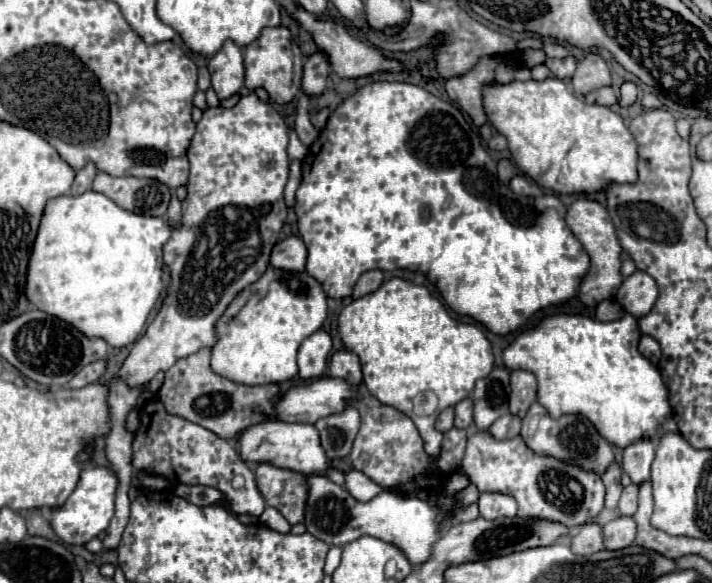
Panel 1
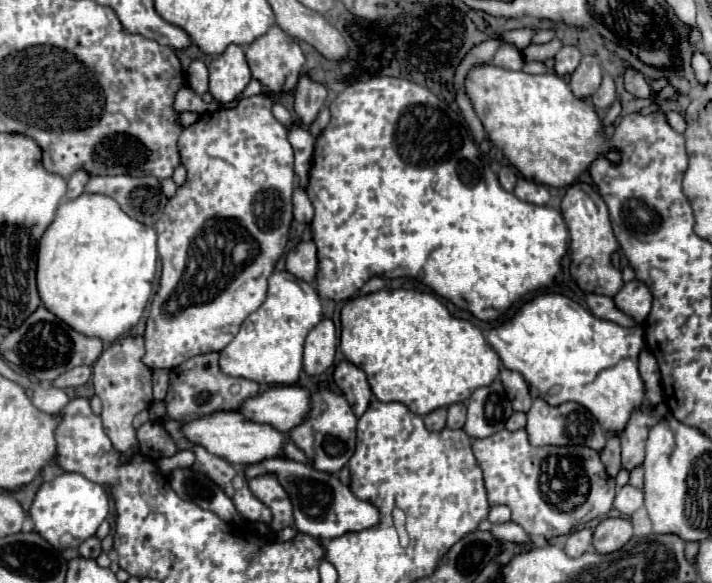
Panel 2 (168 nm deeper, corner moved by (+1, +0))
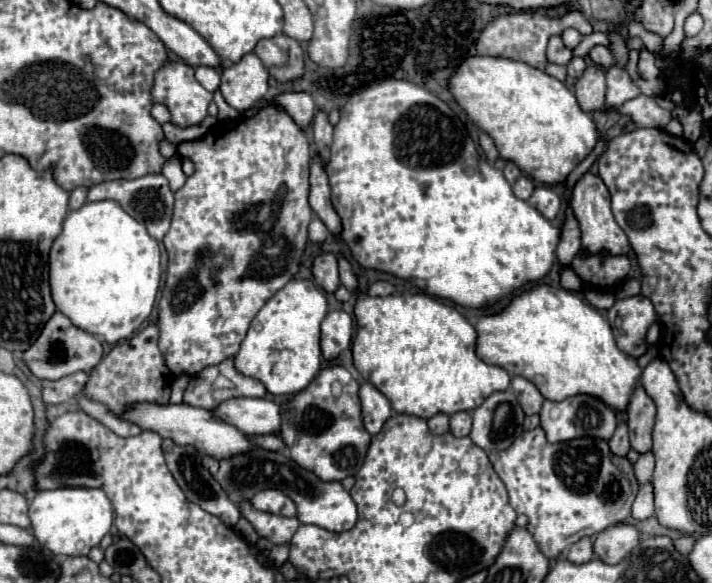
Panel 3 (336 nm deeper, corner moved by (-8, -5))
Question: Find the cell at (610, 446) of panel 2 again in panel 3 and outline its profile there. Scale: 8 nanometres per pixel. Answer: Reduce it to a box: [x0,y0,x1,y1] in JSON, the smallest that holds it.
[609,422,629,456]

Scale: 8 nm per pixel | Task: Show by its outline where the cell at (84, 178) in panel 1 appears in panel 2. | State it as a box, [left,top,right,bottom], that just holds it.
[66,169,90,199]

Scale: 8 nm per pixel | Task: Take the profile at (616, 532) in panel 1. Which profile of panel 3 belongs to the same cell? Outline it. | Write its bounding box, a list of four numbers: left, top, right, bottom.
[593,524,639,564]

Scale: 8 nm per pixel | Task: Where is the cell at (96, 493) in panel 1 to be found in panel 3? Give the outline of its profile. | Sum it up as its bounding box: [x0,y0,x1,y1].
[29,488,113,556]

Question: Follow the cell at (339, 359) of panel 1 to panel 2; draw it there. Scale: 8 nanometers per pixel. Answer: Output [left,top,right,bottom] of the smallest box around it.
[334,361,372,417]

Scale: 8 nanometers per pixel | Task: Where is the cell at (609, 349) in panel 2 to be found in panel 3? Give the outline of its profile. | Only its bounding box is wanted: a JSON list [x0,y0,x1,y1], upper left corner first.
[475,284,641,410]

